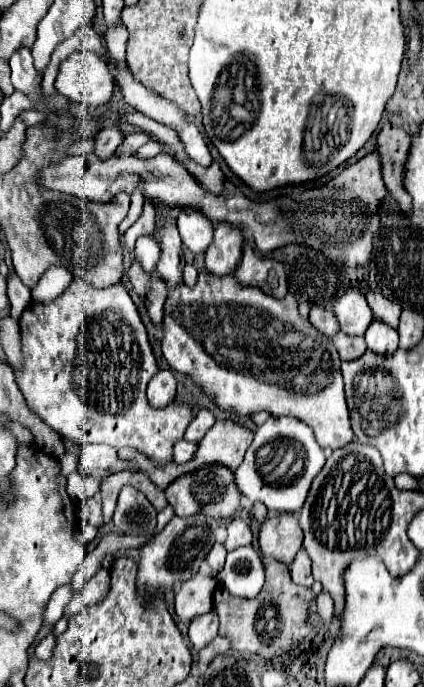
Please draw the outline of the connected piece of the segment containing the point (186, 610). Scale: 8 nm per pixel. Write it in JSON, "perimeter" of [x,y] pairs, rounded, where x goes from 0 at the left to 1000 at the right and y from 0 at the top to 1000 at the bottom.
{"perimeter":[[[455,838],[441,844],[413,868],[413,894],[432,908],[446,908],[460,897],[474,897],[502,885],[507,844],[498,838]]]}

